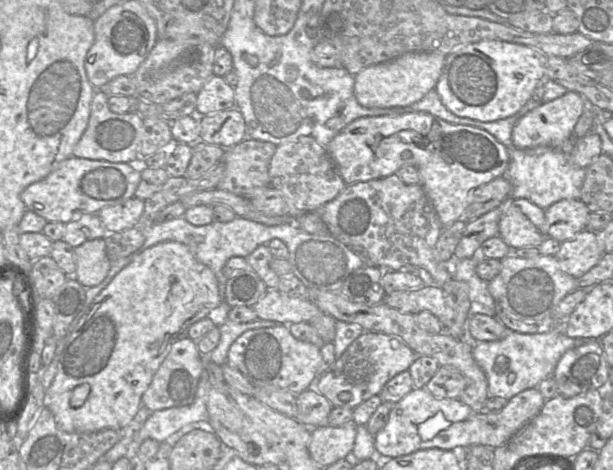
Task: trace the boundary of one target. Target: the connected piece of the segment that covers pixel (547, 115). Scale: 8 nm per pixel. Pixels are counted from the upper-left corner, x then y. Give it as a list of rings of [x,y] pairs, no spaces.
[[[567,91],[559,98],[542,103],[517,121],[512,131],[513,145],[520,149],[538,146],[559,148],[570,156],[574,147],[573,130],[586,108],[586,99],[574,91]]]

